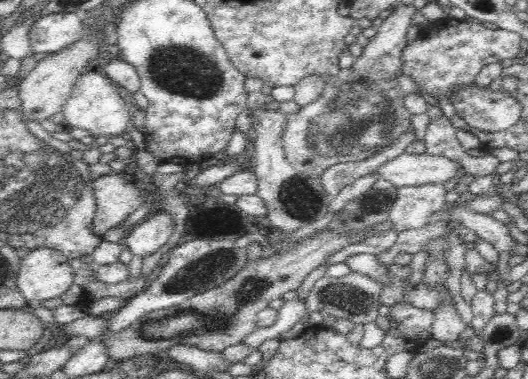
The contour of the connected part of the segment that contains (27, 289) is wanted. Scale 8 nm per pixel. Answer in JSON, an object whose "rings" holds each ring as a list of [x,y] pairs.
{"rings":[[[35,249],[20,263],[17,288],[27,304],[58,298],[74,283],[69,258],[55,249]]]}

